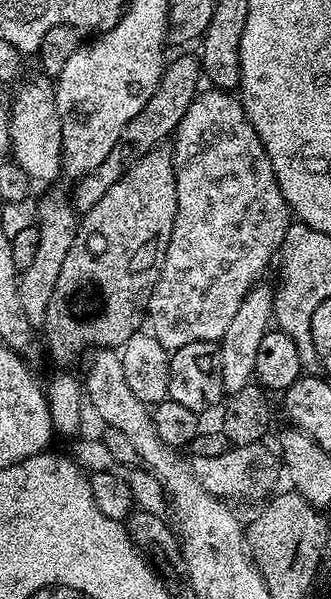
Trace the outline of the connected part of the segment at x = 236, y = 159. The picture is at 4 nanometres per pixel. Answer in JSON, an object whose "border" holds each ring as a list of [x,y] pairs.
{"border":[[[215,87],[209,90],[209,93],[196,93],[176,127],[176,142],[170,145],[172,164],[176,166],[178,211],[164,266],[150,295],[146,314],[147,324],[152,324],[152,336],[169,351],[186,347],[186,343],[219,342],[220,337],[226,335],[226,327],[230,327],[238,307],[242,307],[246,295],[279,254],[290,224],[290,210],[278,187],[272,161],[266,155],[262,139],[258,139],[258,131],[254,131],[244,114],[243,104],[231,92]]]}

